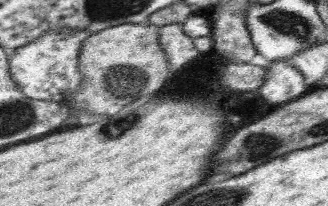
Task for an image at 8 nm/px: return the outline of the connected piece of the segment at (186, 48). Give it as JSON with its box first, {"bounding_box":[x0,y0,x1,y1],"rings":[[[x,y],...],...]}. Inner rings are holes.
{"bounding_box":[161,18,200,73],"rings":[[[186,18],[183,21],[178,23],[171,23],[170,25],[161,26],[161,41],[164,45],[164,52],[167,55],[167,60],[171,61],[171,70],[172,73],[176,73],[176,71],[180,71],[184,65],[187,65],[192,61],[192,59],[196,59],[198,55],[200,55],[200,51],[196,49],[196,45],[194,45],[193,37],[190,37],[184,30],[183,25],[184,21],[188,21]]]}

